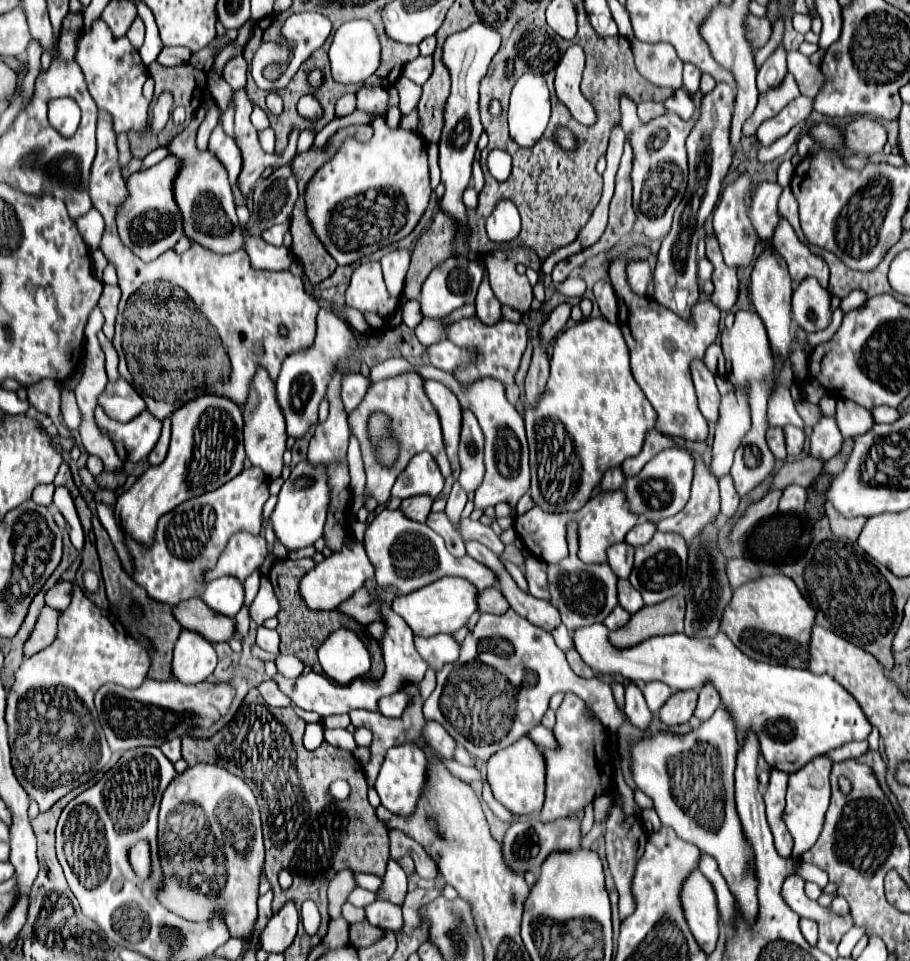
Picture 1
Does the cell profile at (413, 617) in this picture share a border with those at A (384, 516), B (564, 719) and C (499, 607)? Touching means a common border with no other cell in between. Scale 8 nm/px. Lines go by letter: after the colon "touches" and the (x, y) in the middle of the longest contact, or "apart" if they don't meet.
A: touches (443, 577)
B: apart
C: touches (477, 600)

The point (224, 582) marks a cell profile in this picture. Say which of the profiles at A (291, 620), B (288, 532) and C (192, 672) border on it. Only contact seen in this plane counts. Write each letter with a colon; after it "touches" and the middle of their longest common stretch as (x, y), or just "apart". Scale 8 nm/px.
A: apart
B: apart
C: apart

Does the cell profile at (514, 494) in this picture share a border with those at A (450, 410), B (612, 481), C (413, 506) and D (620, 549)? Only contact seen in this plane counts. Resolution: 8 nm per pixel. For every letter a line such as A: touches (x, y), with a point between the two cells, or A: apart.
A: touches (447, 388)
B: apart
C: apart
D: apart

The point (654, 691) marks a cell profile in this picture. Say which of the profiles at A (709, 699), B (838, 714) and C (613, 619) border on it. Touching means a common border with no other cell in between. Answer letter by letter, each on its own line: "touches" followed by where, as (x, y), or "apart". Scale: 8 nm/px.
A: apart
B: touches (657, 680)
C: apart

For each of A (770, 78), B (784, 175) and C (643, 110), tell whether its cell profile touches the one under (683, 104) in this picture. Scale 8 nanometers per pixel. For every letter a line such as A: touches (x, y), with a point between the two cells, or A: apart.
A: apart
B: apart
C: touches (664, 105)

